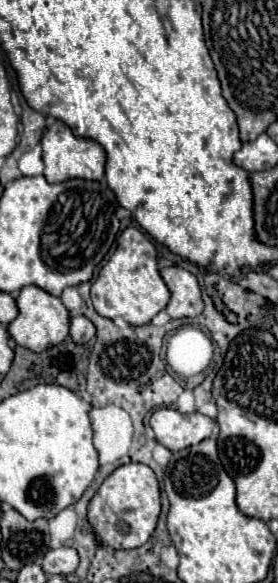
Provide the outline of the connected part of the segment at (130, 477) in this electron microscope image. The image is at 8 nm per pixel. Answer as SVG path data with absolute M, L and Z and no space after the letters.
M124 464L124 466L116 468L102 482L100 490L90 500L90 506L88 506L88 520L90 520L90 524L94 524L94 534L96 534L98 542L108 544L110 548L116 548L116 550L118 548L138 548L144 542L148 542L148 538L152 536L152 532L156 528L158 516L160 516L160 488L158 488L156 474L146 464Z

